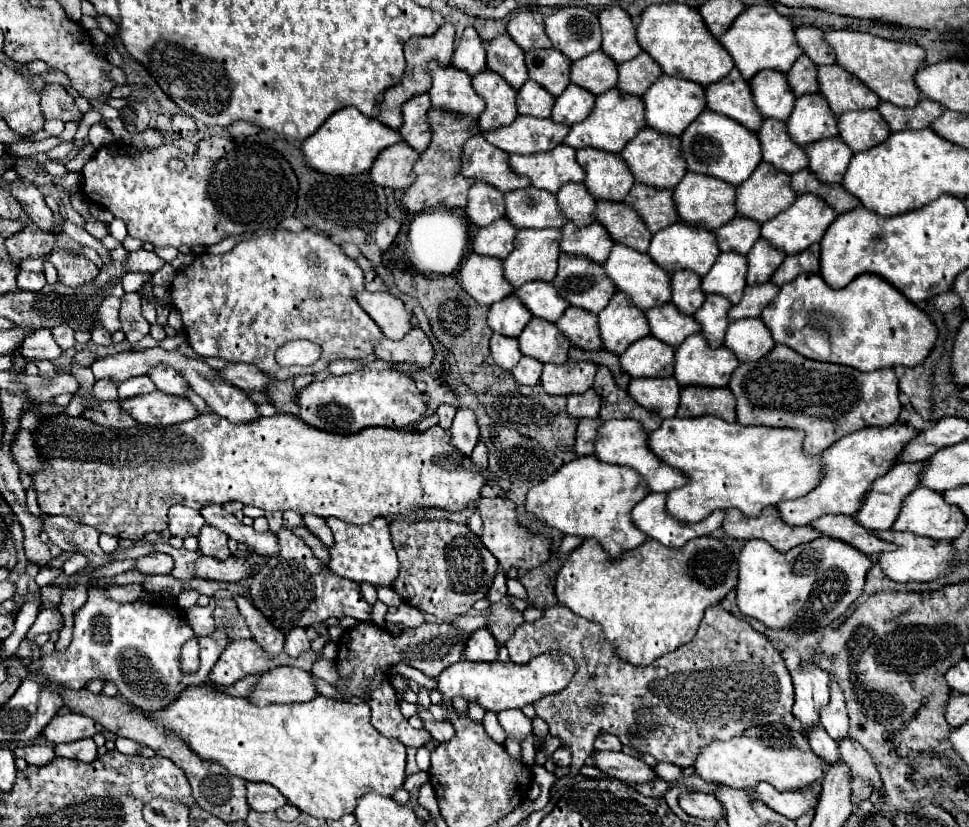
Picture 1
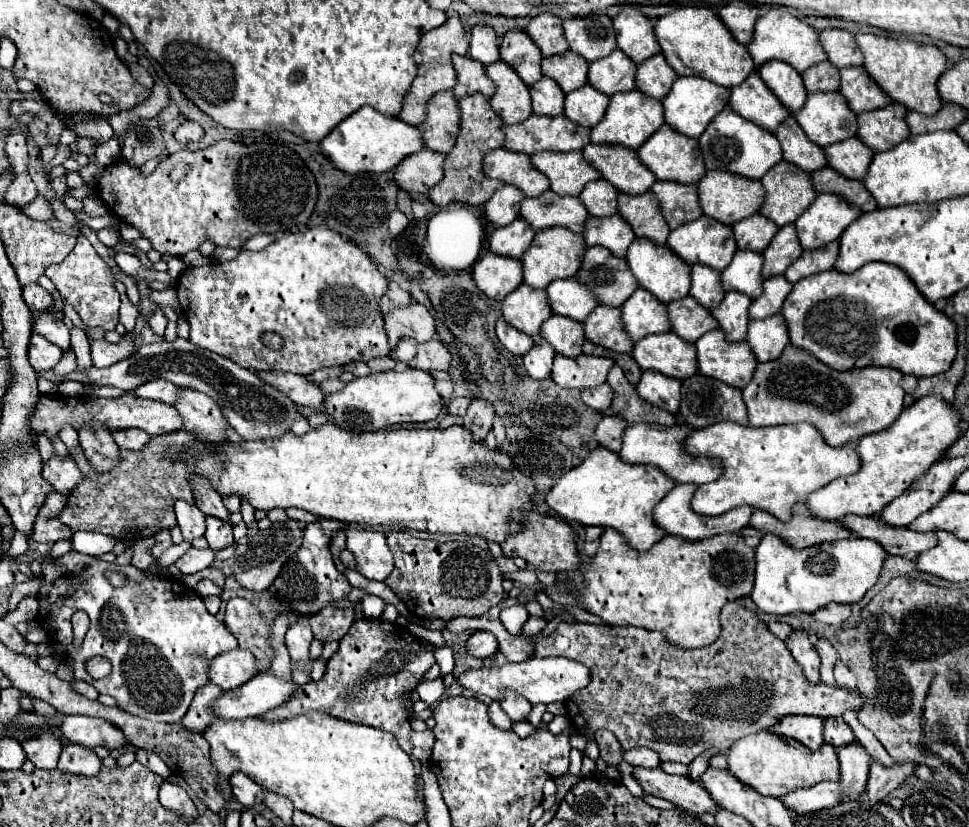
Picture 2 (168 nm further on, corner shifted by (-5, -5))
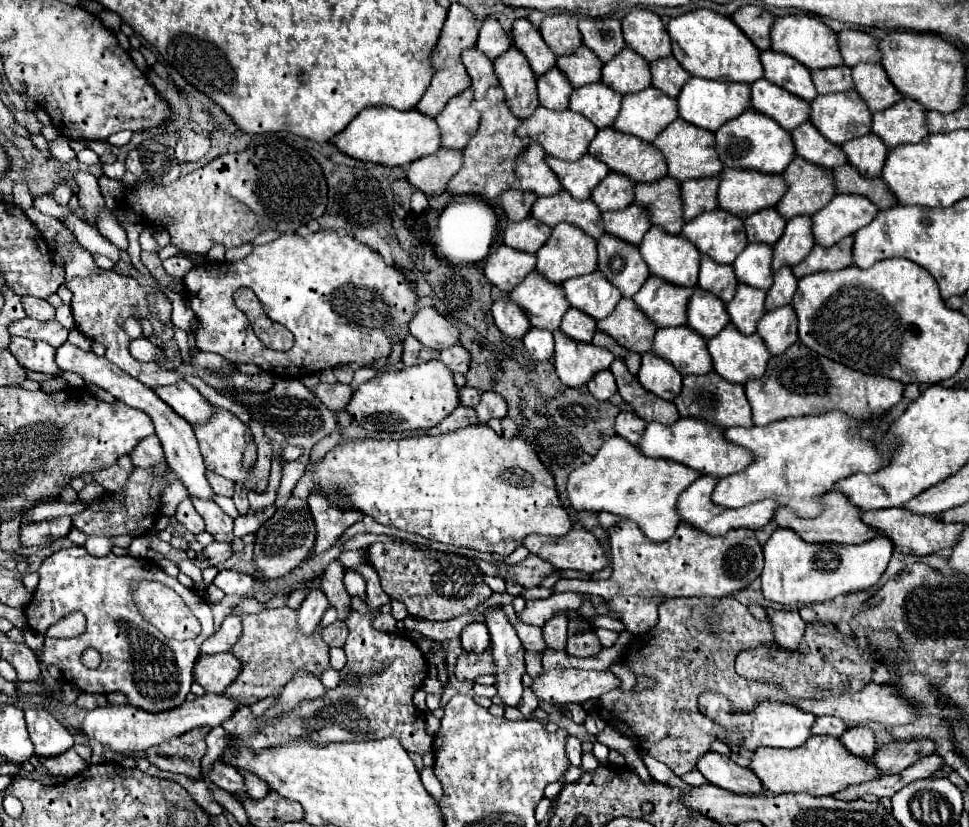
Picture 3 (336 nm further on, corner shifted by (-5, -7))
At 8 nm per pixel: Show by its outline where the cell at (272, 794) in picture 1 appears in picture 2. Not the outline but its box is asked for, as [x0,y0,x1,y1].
[229,772,265,808]

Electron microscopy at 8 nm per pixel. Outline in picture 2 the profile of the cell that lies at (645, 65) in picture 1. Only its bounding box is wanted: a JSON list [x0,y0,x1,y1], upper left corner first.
[637,54,677,98]

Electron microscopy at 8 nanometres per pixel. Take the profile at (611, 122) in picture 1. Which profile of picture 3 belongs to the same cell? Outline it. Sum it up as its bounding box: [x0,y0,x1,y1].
[613,86,677,142]

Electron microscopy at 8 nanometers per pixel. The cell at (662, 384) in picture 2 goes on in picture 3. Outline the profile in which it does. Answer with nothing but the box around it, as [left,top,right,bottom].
[637,352,681,402]

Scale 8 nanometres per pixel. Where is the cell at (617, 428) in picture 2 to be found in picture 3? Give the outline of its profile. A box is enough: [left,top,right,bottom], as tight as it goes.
[615,412,645,444]

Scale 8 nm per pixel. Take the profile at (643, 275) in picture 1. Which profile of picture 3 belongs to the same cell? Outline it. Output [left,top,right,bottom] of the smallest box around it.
[639,228,701,288]

